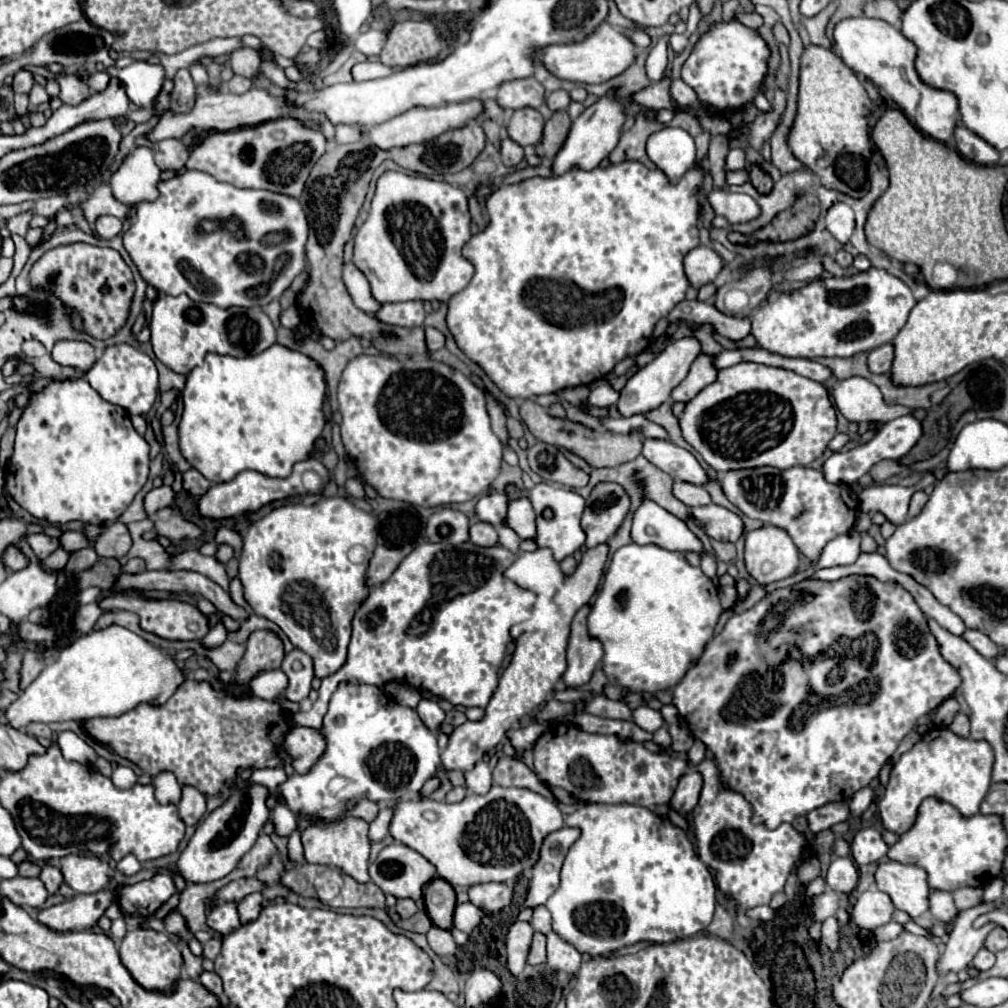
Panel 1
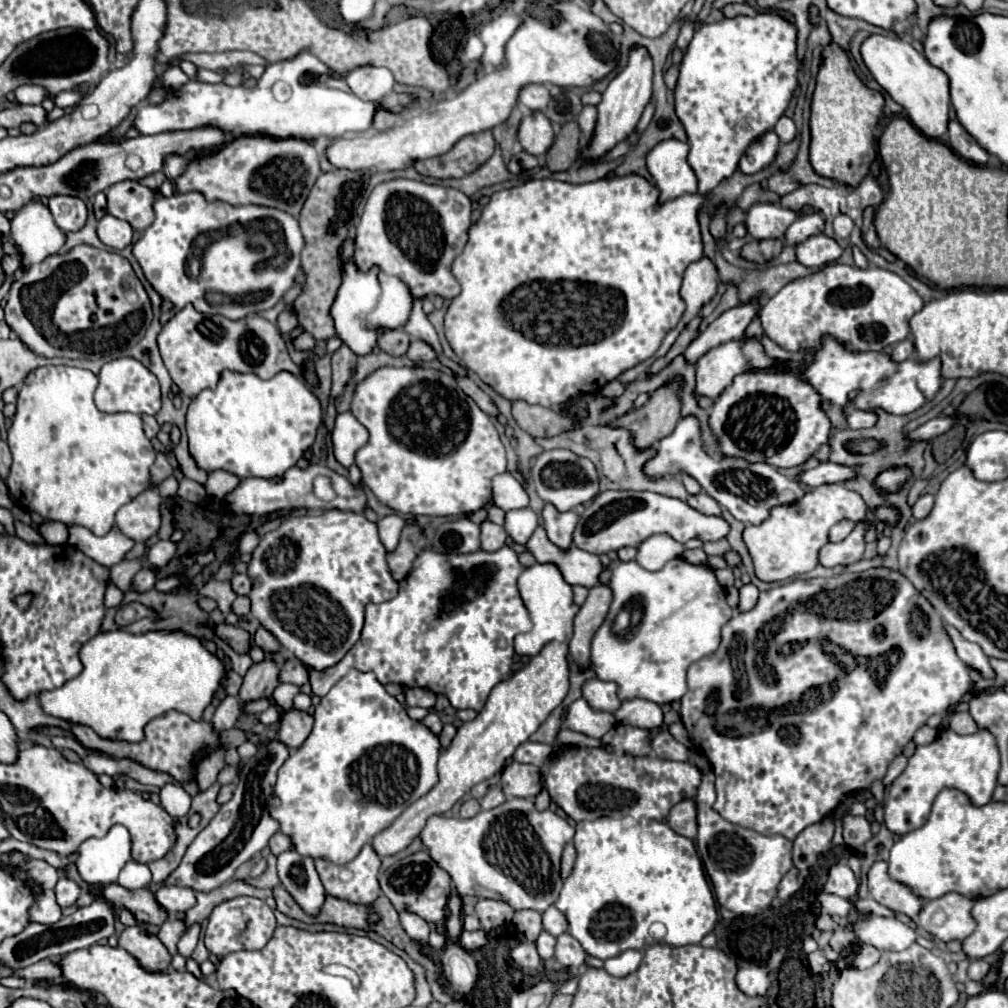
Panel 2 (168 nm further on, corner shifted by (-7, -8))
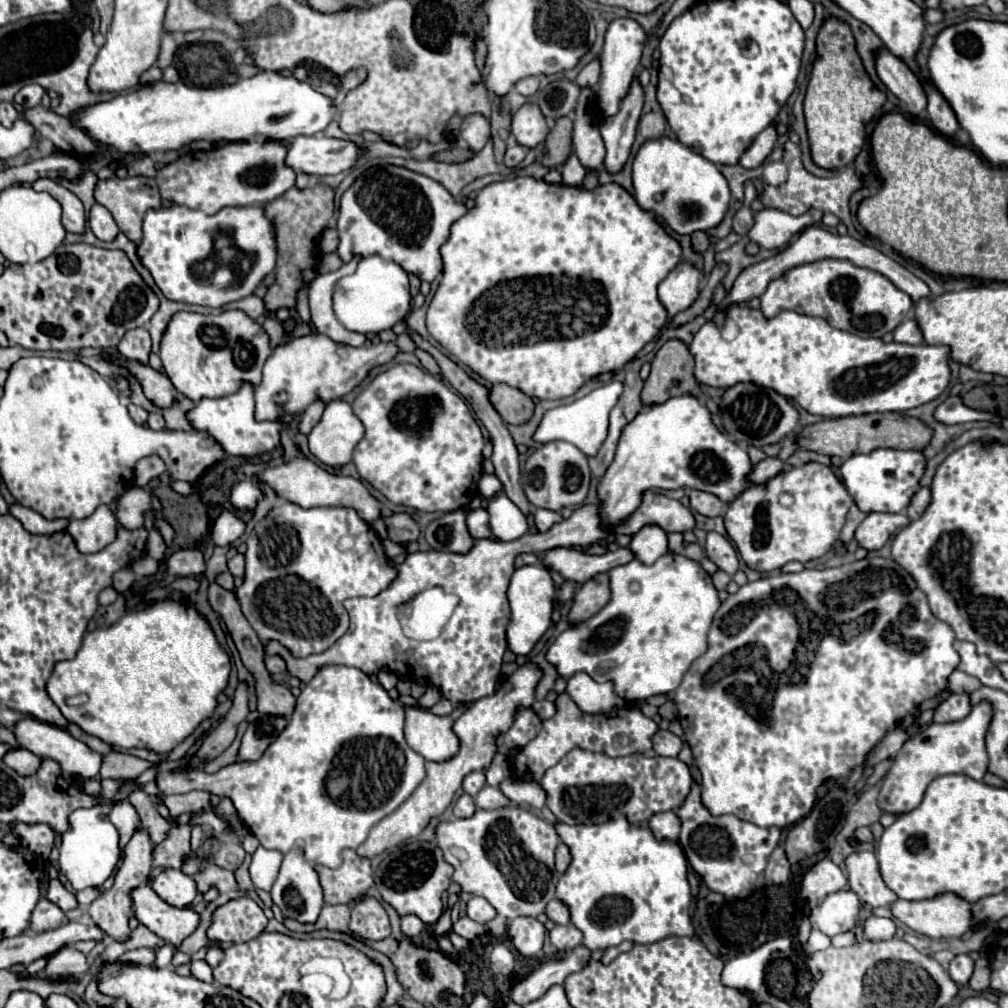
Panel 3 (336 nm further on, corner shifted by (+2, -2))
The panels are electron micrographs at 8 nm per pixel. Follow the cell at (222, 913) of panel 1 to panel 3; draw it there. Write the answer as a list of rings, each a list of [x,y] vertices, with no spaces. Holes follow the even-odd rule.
[[[243,895],[213,911],[211,925],[207,927],[207,937],[211,941],[223,943],[245,943],[263,933],[265,927],[267,917],[263,909],[251,897]]]

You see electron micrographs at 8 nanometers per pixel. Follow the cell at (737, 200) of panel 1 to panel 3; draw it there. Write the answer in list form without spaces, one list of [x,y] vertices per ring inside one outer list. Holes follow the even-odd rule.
[[[761,209],[753,215],[753,227],[749,229],[749,239],[755,241],[763,249],[783,247],[799,229],[807,227],[807,223],[819,223],[821,211],[811,209],[801,217],[793,217],[779,209]]]

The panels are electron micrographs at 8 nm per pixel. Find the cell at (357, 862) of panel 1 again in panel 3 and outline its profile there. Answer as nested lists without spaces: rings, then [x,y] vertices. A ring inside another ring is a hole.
[[[353,849],[343,851],[343,863],[339,869],[315,865],[315,871],[319,873],[321,879],[325,903],[329,905],[351,903],[373,885],[369,859],[359,857]]]

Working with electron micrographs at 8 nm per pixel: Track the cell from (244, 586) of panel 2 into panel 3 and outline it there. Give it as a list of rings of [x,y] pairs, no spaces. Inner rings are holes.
[[[235,555],[233,559],[229,559],[227,567],[229,567],[229,571],[231,571],[233,577],[243,577],[243,573],[245,573],[245,561],[243,561],[243,555]]]

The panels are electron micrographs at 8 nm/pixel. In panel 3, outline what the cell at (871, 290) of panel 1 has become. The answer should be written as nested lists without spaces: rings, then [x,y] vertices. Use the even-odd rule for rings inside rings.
[[[823,259],[823,261],[813,261],[807,265],[793,267],[783,277],[771,281],[759,299],[761,299],[761,313],[767,319],[775,317],[785,309],[791,309],[801,315],[821,315],[825,321],[829,321],[829,325],[841,331],[849,331],[857,337],[883,337],[885,333],[891,333],[899,323],[907,319],[913,307],[911,297],[905,291],[897,289],[885,275],[871,269],[857,267],[847,259]]]

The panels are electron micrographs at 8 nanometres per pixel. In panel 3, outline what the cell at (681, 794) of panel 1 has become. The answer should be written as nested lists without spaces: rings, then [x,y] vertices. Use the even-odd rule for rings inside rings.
[[[663,811],[663,813],[657,813],[649,819],[649,827],[653,829],[653,835],[657,839],[677,841],[679,831],[681,831],[681,819],[677,817],[675,811]]]

